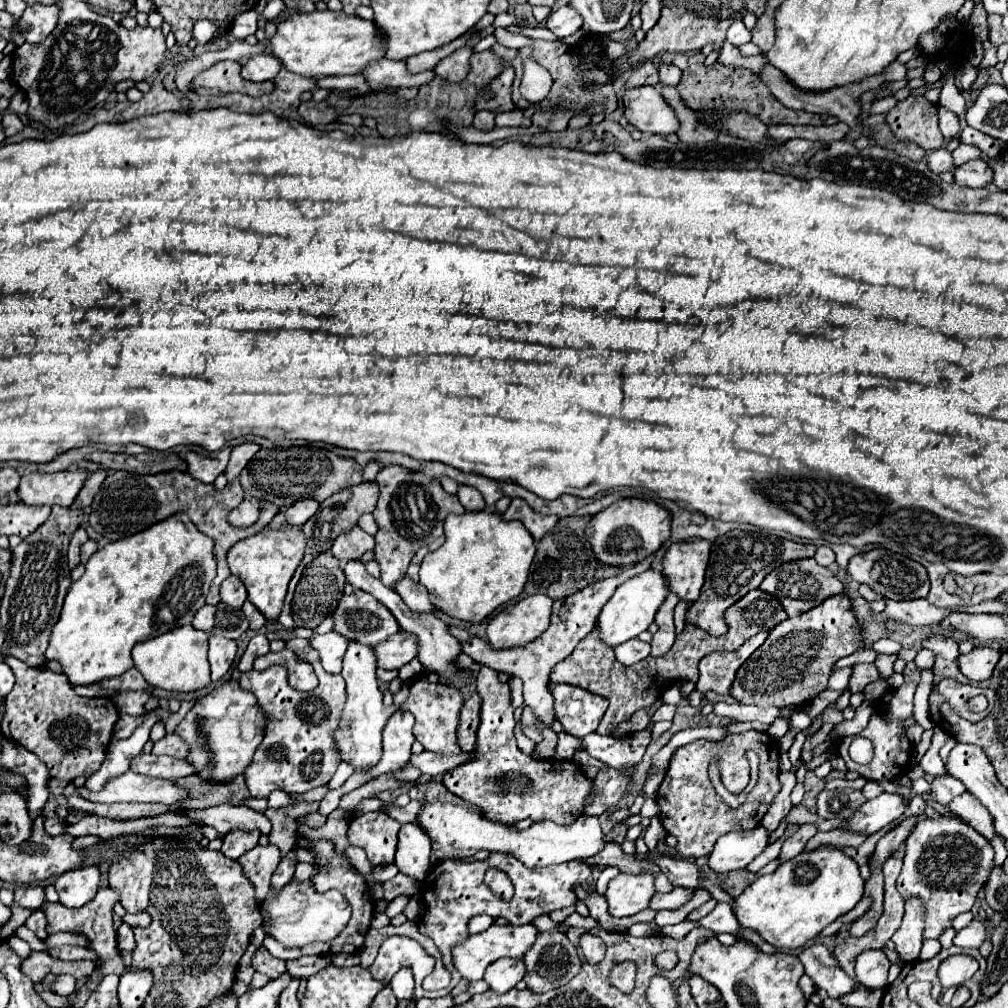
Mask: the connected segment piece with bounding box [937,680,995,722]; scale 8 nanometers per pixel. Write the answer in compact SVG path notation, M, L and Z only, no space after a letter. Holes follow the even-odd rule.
M943 680L937 690L947 698L947 702L953 706L953 710L955 710L961 718L965 718L965 720L969 720L969 722L979 722L979 720L983 720L983 718L991 712L993 702L995 702L995 692L993 692L993 690L989 690L989 688L977 688L977 686L969 686L969 684L959 684L959 682L955 682L955 680ZM979 694L987 696L989 708L983 710L983 712L971 712L969 706L967 706L967 702L969 702L973 696L979 696Z

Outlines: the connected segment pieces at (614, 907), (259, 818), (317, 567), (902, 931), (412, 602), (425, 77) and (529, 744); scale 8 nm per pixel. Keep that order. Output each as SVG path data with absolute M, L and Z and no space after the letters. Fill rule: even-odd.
M619 874L609 882L603 896L609 904L609 914L623 918L645 910L647 900L651 900L653 894L655 886L651 874Z
M213 806L213 808L205 808L205 810L191 810L191 812L183 812L189 818L201 820L207 826L213 826L217 832L227 834L231 830L259 830L259 834L269 836L271 832L271 822L265 818L265 814L255 812L247 806Z
M323 552L313 562L309 562L303 570L303 576L297 584L295 598L293 598L295 626L303 626L303 628L319 626L337 608L337 604L343 596L343 586L345 586L345 574L343 574L341 562L335 560L335 556L331 552Z
M911 898L905 904L905 918L901 928L891 938L895 942L895 952L901 962L915 962L923 944L923 904L919 898Z
M403 576L395 582L395 592L403 598L403 602L417 612L435 612L435 608L429 602L429 592L423 588L423 584L411 580L409 576Z
M375 60L371 62L365 70L363 76L369 84L371 90L381 92L381 90L389 90L389 88L419 88L423 84L427 84L435 74L433 72L419 72L419 74L409 74L407 66L403 60L395 62L395 60Z
M520 722L516 724L514 733L515 733L515 737L516 737L516 741L518 744L518 747L520 748L520 750L522 752L524 752L527 755L531 755L532 752L534 751L534 747L535 747L535 743L530 740L522 731L521 729L521 724ZM517 733L519 733L520 735L516 735Z

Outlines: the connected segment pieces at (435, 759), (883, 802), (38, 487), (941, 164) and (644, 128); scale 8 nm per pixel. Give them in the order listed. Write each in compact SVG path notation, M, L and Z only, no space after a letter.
M421 752L421 754L413 754L411 764L419 768L423 774L431 774L431 776L439 776L439 774L447 774L453 768L469 762L473 756L467 752L461 752L457 756L439 756L439 754L431 754L431 752Z
M883 792L881 796L871 798L861 808L857 808L855 814L847 818L847 826L843 828L857 832L857 834L871 836L879 832L881 828L885 828L887 824L891 824L893 820L897 820L905 810L907 806L901 796Z
M67 470L55 474L23 474L17 488L19 500L31 506L71 506L87 480L83 470Z
M939 148L931 154L927 154L927 166L931 172L935 174L943 174L947 170L953 170L953 160L951 160L951 152L945 148Z
M657 86L629 88L623 94L625 118L641 132L669 136L679 128L673 108L663 100Z

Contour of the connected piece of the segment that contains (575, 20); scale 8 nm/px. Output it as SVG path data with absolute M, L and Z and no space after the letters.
M561 6L557 8L545 22L545 26L557 36L557 38L565 38L575 34L581 26L583 26L583 18L581 14L571 8L571 6Z

